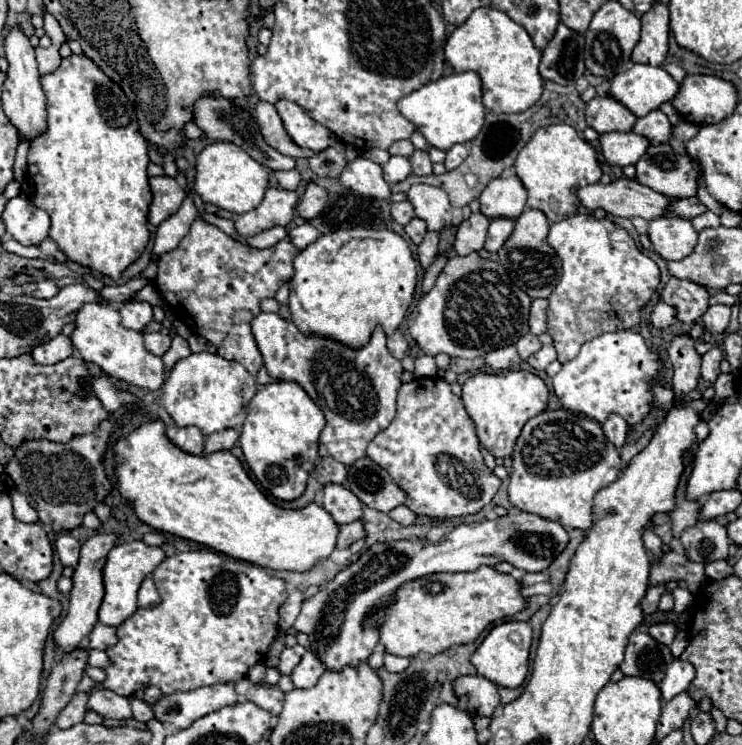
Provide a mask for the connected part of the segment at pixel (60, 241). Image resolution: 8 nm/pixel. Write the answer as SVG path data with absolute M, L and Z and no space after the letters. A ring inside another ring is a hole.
M87 56L63 58L55 72L41 76L41 86L47 98L47 130L31 140L27 156L29 182L35 188L33 204L49 214L49 236L71 262L119 280L119 276L141 256L151 236L147 228L153 200L147 176L149 142L141 136L133 104L123 90Z

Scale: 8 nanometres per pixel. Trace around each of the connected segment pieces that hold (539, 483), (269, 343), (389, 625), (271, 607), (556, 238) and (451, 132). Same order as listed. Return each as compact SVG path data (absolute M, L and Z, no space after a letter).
M545 410L537 416L533 416L517 444L515 444L515 452L513 452L513 472L511 472L511 482L509 482L509 502L523 510L523 512L531 512L531 514L539 514L543 518L561 522L563 526L571 526L571 528L579 528L579 530L589 530L593 524L591 512L593 512L593 496L599 488L609 486L611 482L615 482L621 474L621 456L617 452L617 448L605 438L603 428L599 422L571 412L571 410Z
M261 312L253 318L251 326L269 376L273 380L297 382L323 410L327 426L321 432L321 442L327 446L329 456L347 466L363 458L367 444L383 432L395 416L395 396L403 374L401 362L387 350L383 328L377 326L371 340L355 350L333 338L307 336L281 314Z
M483 566L475 572L459 572L459 574L431 574L419 580L405 584L397 592L397 602L387 608L385 620L381 626L381 644L387 652L395 656L417 656L419 652L425 654L441 654L449 646L471 644L487 626L495 620L515 616L517 612L527 608L527 598L521 594L521 582L515 580L511 574L501 574L491 566Z
M189 550L165 558L151 578L159 588L161 604L149 610L139 608L131 620L125 620L117 628L119 642L107 650L113 664L105 668L107 680L101 688L129 696L137 688L155 684L163 694L171 694L175 690L193 690L219 682L239 682L257 662L263 662L279 630L279 608L287 600L281 578L267 574L261 566L213 550Z
M573 214L551 226L547 242L555 248L563 262L561 280L549 296L547 308L547 334L553 338L553 346L559 356L557 360L561 364L573 360L579 348L599 334L631 330L641 324L643 308L659 286L659 266L637 248L635 240L625 228L613 224L607 218L595 218L593 214Z
M477 72L443 76L437 82L429 82L423 88L401 98L397 106L399 112L425 136L425 140L439 150L449 150L455 144L471 142L481 132L485 122L485 108L481 102L481 78Z

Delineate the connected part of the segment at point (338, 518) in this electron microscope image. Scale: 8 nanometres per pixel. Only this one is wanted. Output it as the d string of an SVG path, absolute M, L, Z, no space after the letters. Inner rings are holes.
M327 484L323 488L323 508L333 516L337 524L349 524L359 520L363 514L359 498L341 484Z

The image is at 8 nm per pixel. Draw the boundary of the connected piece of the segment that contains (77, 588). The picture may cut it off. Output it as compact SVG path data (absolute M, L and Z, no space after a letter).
M95 534L95 536L87 538L87 542L81 548L81 560L79 560L79 564L75 568L75 574L73 574L73 590L71 590L69 614L53 634L57 646L61 650L65 650L65 652L71 652L71 650L79 648L83 644L85 636L91 634L91 630L99 622L99 608L101 608L101 602L103 602L103 596L105 596L103 566L107 562L107 554L115 546L115 540L117 540L117 534Z

